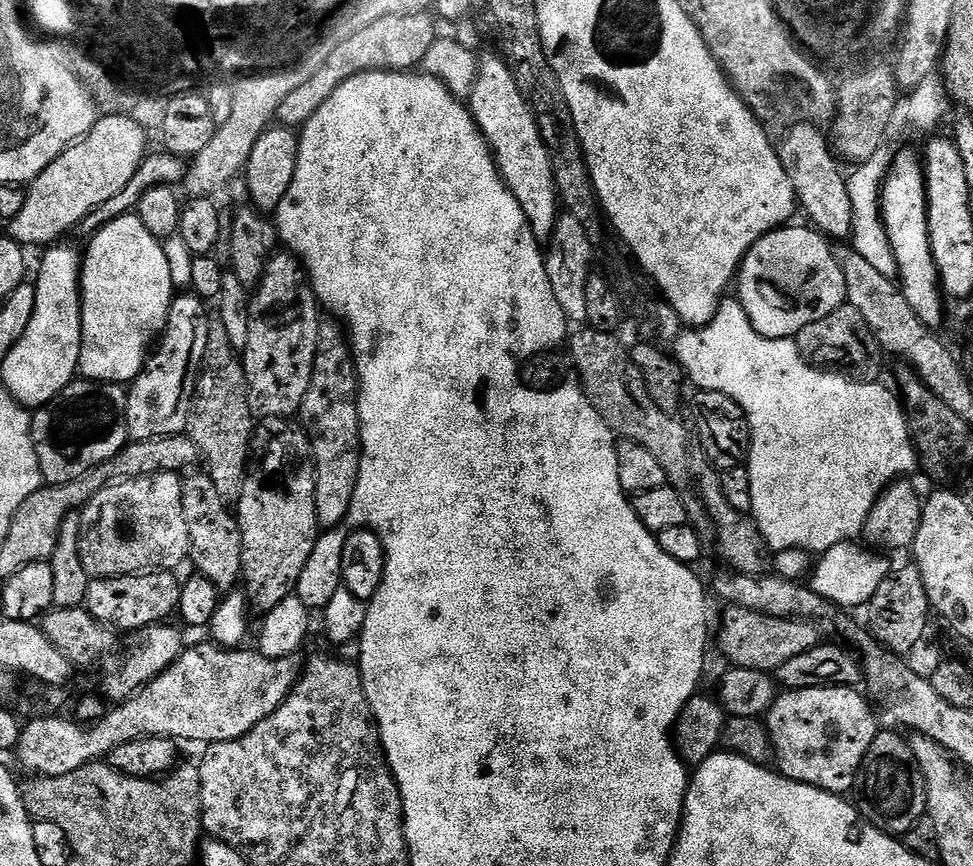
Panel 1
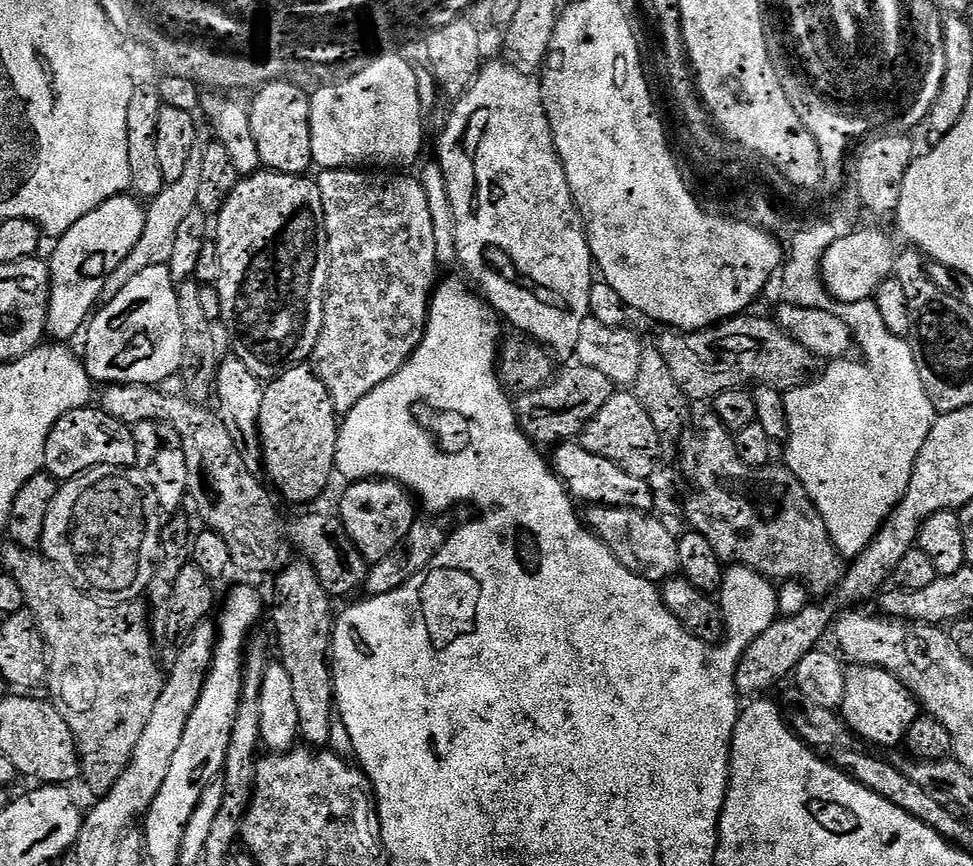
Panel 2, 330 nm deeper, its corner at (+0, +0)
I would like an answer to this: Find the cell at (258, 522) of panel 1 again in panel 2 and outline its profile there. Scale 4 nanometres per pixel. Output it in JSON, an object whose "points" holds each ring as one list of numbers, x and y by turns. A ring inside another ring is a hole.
{"points":[[307,363,294,364,291,368,285,368,279,376,267,381,264,397,262,398,262,410,260,411,260,455,262,457,262,468,272,479,271,487,277,493,281,492,292,504,308,504,311,500,316,500,328,488,332,476,336,472,336,447,338,446,338,434,340,433,340,424,334,410,334,402,330,402,330,394,326,394,326,386,322,386,322,378,316,376,315,371]]}

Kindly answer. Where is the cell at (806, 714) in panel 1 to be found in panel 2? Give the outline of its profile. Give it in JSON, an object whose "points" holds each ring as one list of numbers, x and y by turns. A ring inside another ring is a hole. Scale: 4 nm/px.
{"points":[[848,664,844,669,846,674,846,692,842,694,842,702,838,709,850,730,861,741,868,744,877,744,880,748,892,748,904,744,904,736,910,726,916,721,918,704,914,693,894,674,882,670,878,666,862,666,861,664]]}

